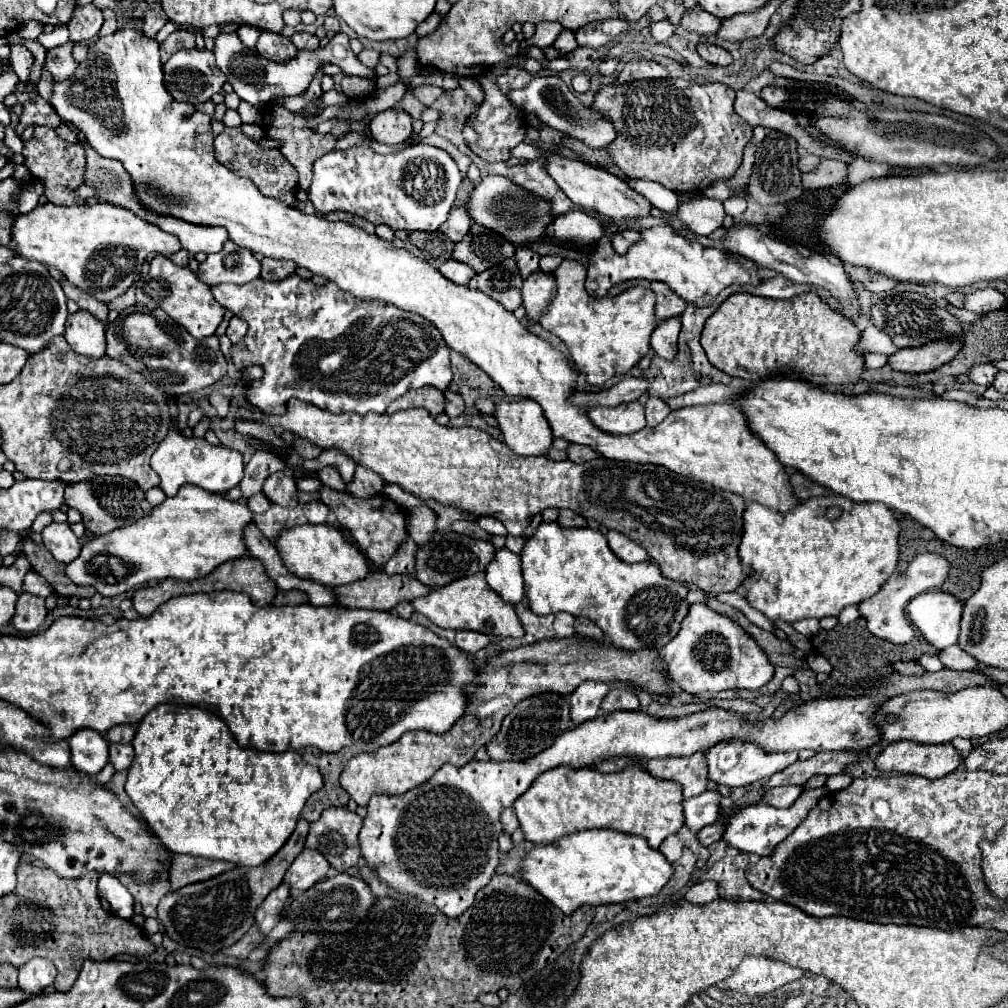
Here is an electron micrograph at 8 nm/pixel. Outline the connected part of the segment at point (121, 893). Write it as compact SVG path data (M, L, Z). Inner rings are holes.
M102 874L98 881L98 892L101 898L110 902L112 910L122 918L132 918L132 894L122 886L122 882L112 874Z

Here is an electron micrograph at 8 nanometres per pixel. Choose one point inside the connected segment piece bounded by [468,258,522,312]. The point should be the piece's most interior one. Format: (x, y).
(502, 283)

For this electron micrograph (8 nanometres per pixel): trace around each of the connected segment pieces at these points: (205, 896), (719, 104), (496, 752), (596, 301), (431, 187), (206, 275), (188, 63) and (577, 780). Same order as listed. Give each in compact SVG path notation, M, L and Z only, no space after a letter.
M300 818L288 842L266 864L252 866L252 868L236 866L210 880L188 884L176 892L168 892L158 904L158 920L164 924L166 934L178 944L184 944L208 954L238 942L246 934L246 930L254 924L256 908L274 888L278 888L278 884L286 874L286 868L302 852L306 836L308 836L308 822Z
M678 78L660 80L636 80L626 84L602 84L594 96L592 110L600 112L614 124L616 138L600 150L586 146L582 140L564 136L562 144L568 146L582 162L616 168L618 174L628 178L644 178L660 182L674 192L704 192L716 180L728 180L734 176L742 164L742 152L752 138L752 126L748 126L734 112L734 90L720 82L710 84L690 84Z
M518 704L502 722L500 732L492 738L492 742L486 746L488 756L492 762L506 762L506 760L528 760L548 746L554 744L554 740L566 732L572 726L570 720L570 708L568 706L556 706L556 704L546 704L546 706L526 706Z
M564 260L552 274L556 278L556 298L552 300L550 308L544 312L544 316L540 318L540 326L552 334L556 334L568 348L574 364L578 366L578 370L582 374L586 374L586 382L600 386L606 380L610 380L612 376L622 376L626 374L632 366L638 364L638 360L642 356L646 356L646 352L650 350L650 334L656 328L656 316L654 316L654 296L650 292L650 288L642 288L642 286L632 286L626 288L624 292L620 292L614 298L592 298L586 290L584 290L584 280L586 280L586 268L576 262L576 260Z
M416 142L394 154L378 154L372 148L354 146L348 150L332 150L314 162L314 180L308 190L308 198L312 200L318 216L326 216L328 212L342 210L342 212L358 214L370 220L374 226L388 224L394 230L434 232L440 228L440 224L446 222L462 180L464 178L452 156L436 146Z
M228 240L220 252L208 254L198 270L198 278L208 286L216 286L222 282L246 284L250 280L256 280L258 276L260 262L256 260L254 252L250 252L248 248L240 248L232 240Z
M180 50L170 56L170 60L164 64L164 84L168 92L172 94L174 100L180 102L190 102L190 104L200 104L210 100L214 94L222 92L222 86L226 82L224 72L214 62L214 52L212 50Z
M638 766L616 774L602 774L590 768L554 768L534 780L514 802L514 810L524 838L534 844L554 844L562 836L588 828L612 828L644 836L652 848L658 848L666 836L676 834L684 826L680 804L680 784L656 780L648 770Z

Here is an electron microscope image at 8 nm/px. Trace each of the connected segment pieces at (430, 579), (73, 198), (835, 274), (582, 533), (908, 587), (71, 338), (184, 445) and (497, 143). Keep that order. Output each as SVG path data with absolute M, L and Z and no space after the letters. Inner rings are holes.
M436 532L428 544L418 548L416 578L430 588L444 586L444 584L450 584L452 580L458 580L460 574L484 572L486 566L492 562L494 554L496 554L496 548L492 546L492 542L474 540L474 538L468 538L466 534L456 534L456 532L444 532L444 534ZM434 552L436 552L436 558L434 558Z
M40 126L40 128L36 128L34 136L28 142L24 142L22 154L26 158L26 168L32 172L32 176L44 182L44 196L50 202L62 204L62 206L84 204L82 198L72 194L82 184L82 176L86 170L86 156L84 156L84 148L80 144L70 144L70 142L62 140L54 130Z
M746 226L746 228L738 228L738 230L730 230L728 236L722 240L724 242L724 248L728 248L730 252L738 252L750 260L754 260L756 264L764 266L764 268L770 268L778 274L782 274L784 278L796 282L796 284L814 284L818 288L824 288L832 294L832 298L838 300L840 304L840 314L850 318L854 324L856 324L856 318L862 318L862 310L860 310L860 302L858 302L858 296L856 296L856 290L854 290L854 284L850 280L850 276L846 274L844 266L834 260L834 258L828 258L824 254L812 254L808 258L800 256L792 246L784 244L784 242L778 242L776 238L770 238L770 236L764 236L760 230L752 228L752 226Z
M542 522L536 532L524 540L524 548L520 552L522 560L522 576L526 586L526 596L532 612L536 614L558 614L568 612L572 616L584 616L596 622L606 634L606 642L628 650L644 650L644 648L662 648L676 636L682 618L688 612L686 604L686 586L674 580L668 580L660 574L660 568L654 562L626 564L622 562L608 546L606 538L590 528L564 528L558 522Z
M938 554L916 556L905 572L898 574L898 576L890 576L872 598L868 598L868 600L864 600L860 604L860 614L866 618L868 630L874 636L890 640L894 644L908 644L916 636L916 632L914 632L910 620L904 616L906 604L914 596L918 596L918 594L922 594L922 592L926 592L930 588L932 590L938 588L946 580L946 576L948 576L948 562L946 562L946 558L942 558Z
M78 310L76 314L68 316L64 338L74 352L86 358L106 356L104 324L86 310Z
M176 428L168 430L168 436L152 454L150 466L160 476L160 488L166 492L166 496L174 496L182 484L196 484L208 492L226 494L230 488L240 484L244 472L242 454L238 450L226 446L212 446L204 438L196 436L186 438Z
M500 63L489 68L485 73L479 76L479 82L485 93L484 102L478 108L478 122L474 124L474 130L478 132L480 140L472 150L484 158L486 162L506 162L510 158L510 150L518 146L524 140L524 120L522 112L508 102L508 98L500 92L496 86L496 79L508 69L506 64Z

